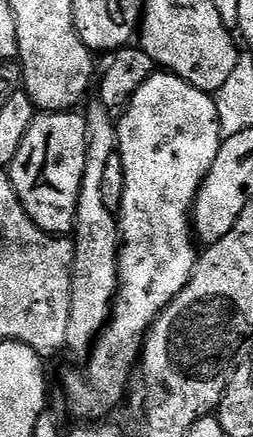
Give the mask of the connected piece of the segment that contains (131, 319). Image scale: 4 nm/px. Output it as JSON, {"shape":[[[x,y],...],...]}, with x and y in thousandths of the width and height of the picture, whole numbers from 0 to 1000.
{"shape":[[[609,165],[530,211],[474,263],[462,332],[494,396],[494,437],[470,492],[478,570],[462,577],[462,680],[447,686],[431,735],[360,794],[336,856],[273,856],[257,865],[257,911],[273,918],[265,938],[285,954],[292,947],[304,957],[415,961],[443,950],[431,945],[494,911],[510,863],[522,856],[530,863],[545,844],[557,796],[605,735],[644,705],[676,696],[676,686],[692,686],[692,677],[708,677],[708,668],[723,668],[723,659],[739,659],[787,588],[755,515],[763,462],[834,375],[850,375],[877,323],[846,217],[810,215],[664,165]]]}

